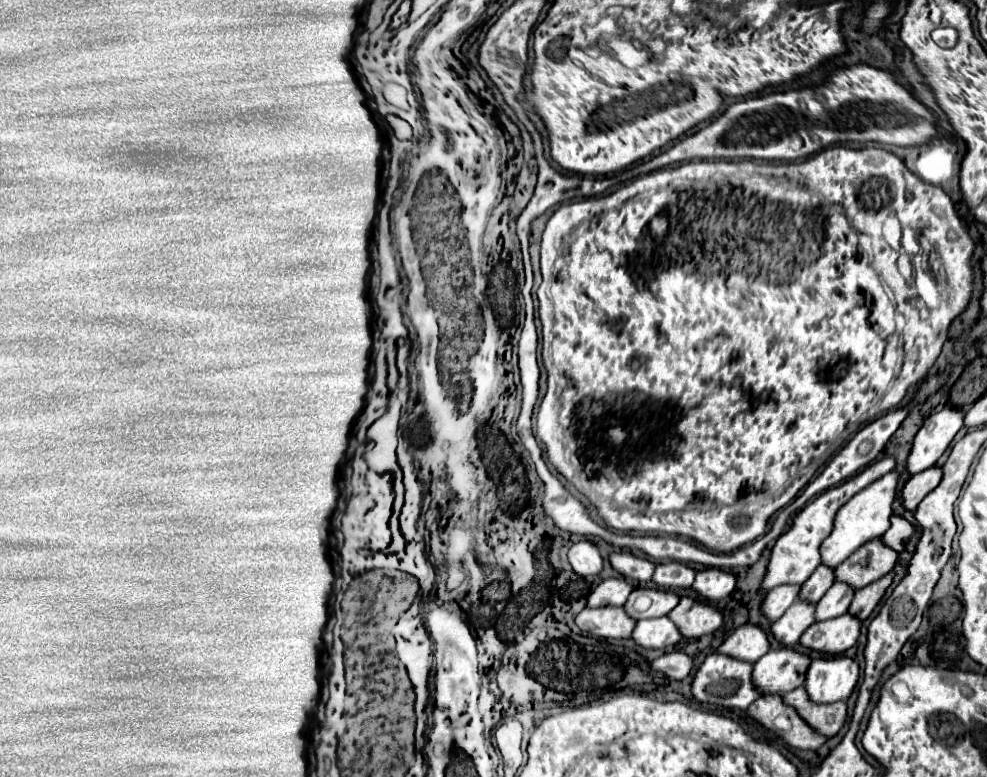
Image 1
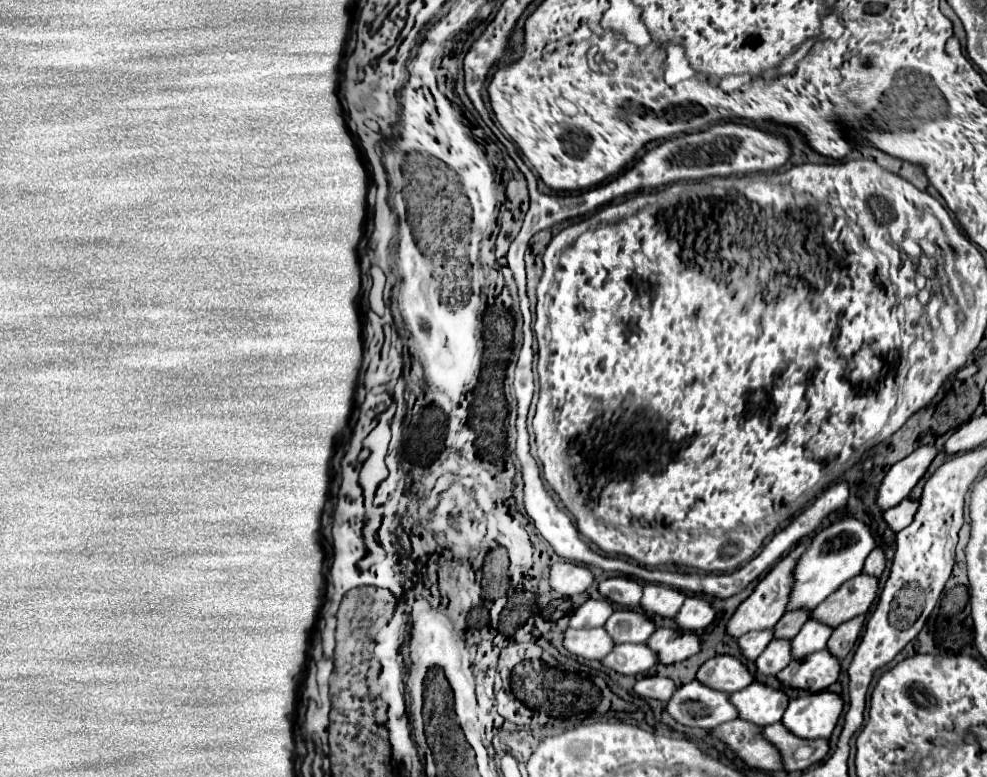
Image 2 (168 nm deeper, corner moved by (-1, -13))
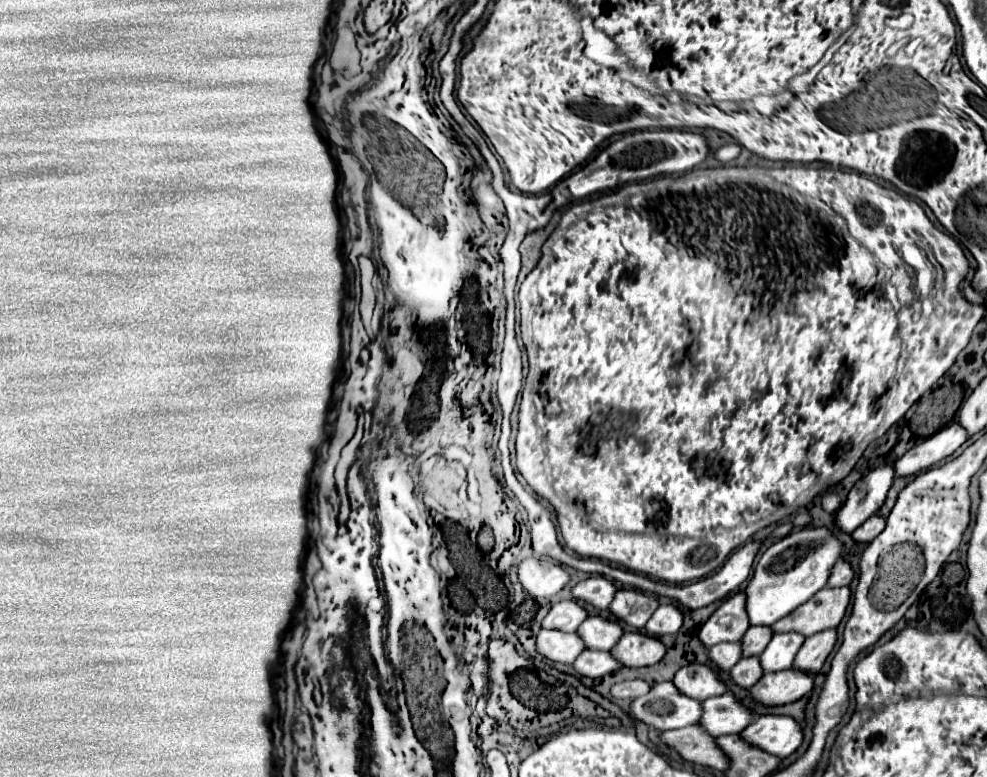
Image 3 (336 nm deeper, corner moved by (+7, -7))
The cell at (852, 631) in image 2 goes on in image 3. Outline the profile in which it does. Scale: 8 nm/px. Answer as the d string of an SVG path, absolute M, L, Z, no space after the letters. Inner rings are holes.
M825 629L821 633L815 633L813 637L807 637L807 641L801 647L801 651L797 655L797 661L793 665L797 669L817 673L823 667L829 653L833 651L835 641L837 641L837 629Z

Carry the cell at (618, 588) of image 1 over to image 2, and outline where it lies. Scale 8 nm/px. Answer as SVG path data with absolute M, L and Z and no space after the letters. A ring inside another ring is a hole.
M587 599L581 607L571 613L569 627L603 627L609 615L613 613L613 605L605 599Z

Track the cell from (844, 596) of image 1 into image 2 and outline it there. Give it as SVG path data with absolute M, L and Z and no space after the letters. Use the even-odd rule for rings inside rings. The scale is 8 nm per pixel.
M807 621L797 633L797 637L791 639L793 659L803 659L815 651L821 651L827 645L831 633L833 629L829 629L827 625L817 623L817 621Z

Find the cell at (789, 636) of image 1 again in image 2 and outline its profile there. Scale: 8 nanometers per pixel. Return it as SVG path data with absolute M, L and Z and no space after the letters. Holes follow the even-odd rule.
M773 639L755 661L755 667L757 667L757 673L761 675L777 675L789 665L789 661L791 661L789 641L785 643L783 639Z

